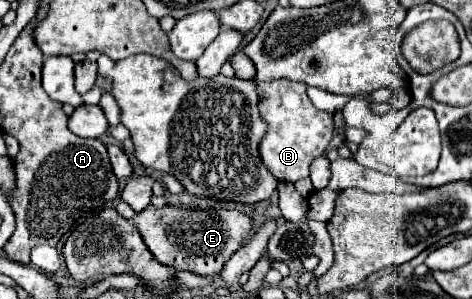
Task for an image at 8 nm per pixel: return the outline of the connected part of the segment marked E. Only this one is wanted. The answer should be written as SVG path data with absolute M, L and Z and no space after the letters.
M147 206L143 212L136 213L131 218L131 222L141 232L145 246L149 248L149 252L153 254L157 262L175 270L201 270L201 276L217 274L223 268L223 264L231 258L231 254L241 248L241 244L247 240L249 230L251 230L251 218L237 210L201 212L201 210L183 210L183 208L173 208L173 206L163 206L163 208Z

